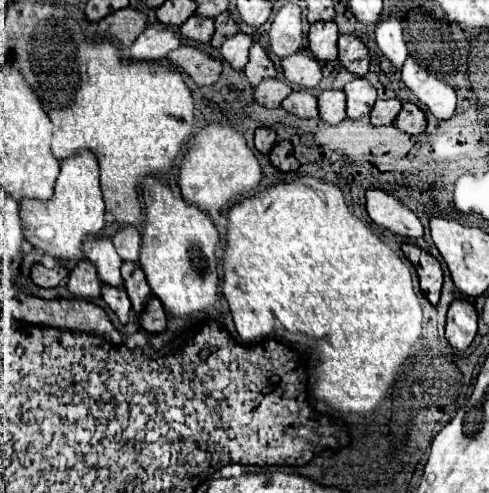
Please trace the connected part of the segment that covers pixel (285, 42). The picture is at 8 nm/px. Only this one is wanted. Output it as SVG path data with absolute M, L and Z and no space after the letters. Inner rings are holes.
M285 3L273 19L269 31L269 49L279 57L287 57L299 51L301 41L303 41L301 7L297 3Z

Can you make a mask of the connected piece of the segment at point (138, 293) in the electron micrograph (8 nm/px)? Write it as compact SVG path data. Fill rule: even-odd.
M123 263L121 265L121 277L123 277L123 285L127 289L127 295L131 299L131 305L135 309L135 313L141 313L143 305L145 305L145 299L151 293L141 265Z

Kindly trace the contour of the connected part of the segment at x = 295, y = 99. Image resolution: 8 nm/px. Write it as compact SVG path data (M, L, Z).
M293 91L281 107L297 117L317 117L317 97L307 91Z

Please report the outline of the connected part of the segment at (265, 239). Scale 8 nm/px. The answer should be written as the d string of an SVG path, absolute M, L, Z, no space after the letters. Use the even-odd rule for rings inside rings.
M309 175L295 177L285 183L277 183L267 187L265 191L245 197L243 201L235 203L229 209L229 225L227 225L227 245L223 251L223 295L229 303L235 327L245 343L261 341L265 337L283 339L297 345L313 347L317 345L321 351L321 361L317 365L317 383L315 383L315 397L319 401L329 403L333 409L343 413L361 413L367 415L377 409L377 405L385 399L387 389L393 385L395 375L403 361L415 353L415 343L421 335L421 305L411 285L411 271L405 263L353 213L349 213L345 205L345 197L335 183L327 183L321 179L313 179Z

